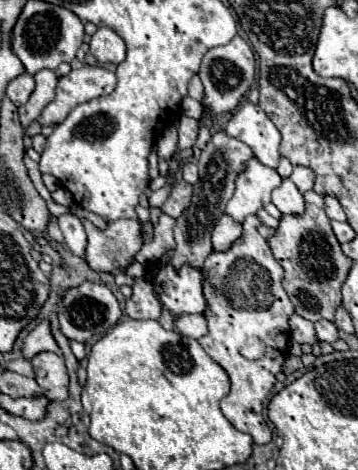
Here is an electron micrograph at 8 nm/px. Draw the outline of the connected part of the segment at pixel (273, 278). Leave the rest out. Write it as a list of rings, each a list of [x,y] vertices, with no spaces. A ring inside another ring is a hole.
[[[251,215],[243,221],[243,237],[235,241],[229,251],[215,251],[205,259],[203,293],[209,301],[209,309],[203,313],[209,323],[209,333],[199,339],[205,353],[217,361],[231,379],[231,393],[221,399],[221,411],[231,425],[243,433],[249,433],[257,445],[271,441],[271,429],[263,419],[263,401],[275,385],[275,375],[281,371],[287,357],[289,341],[289,315],[293,305],[281,285],[283,267],[275,261],[267,241],[257,231],[257,217]],[[251,299],[273,299],[265,309],[251,309]],[[245,337],[259,337],[267,345],[267,353],[251,365],[241,357],[239,349]]]

